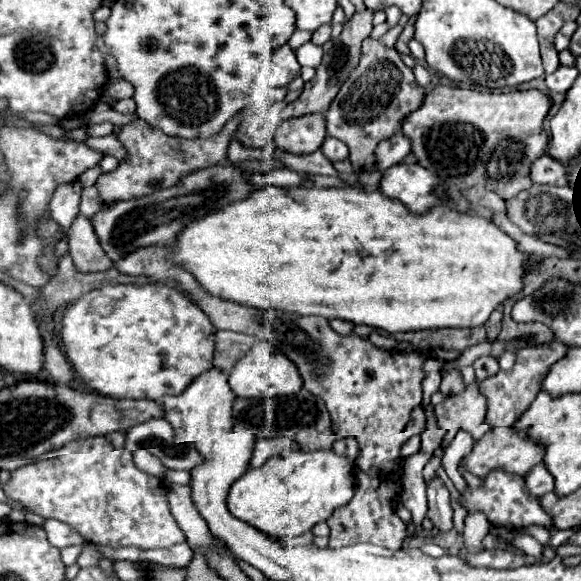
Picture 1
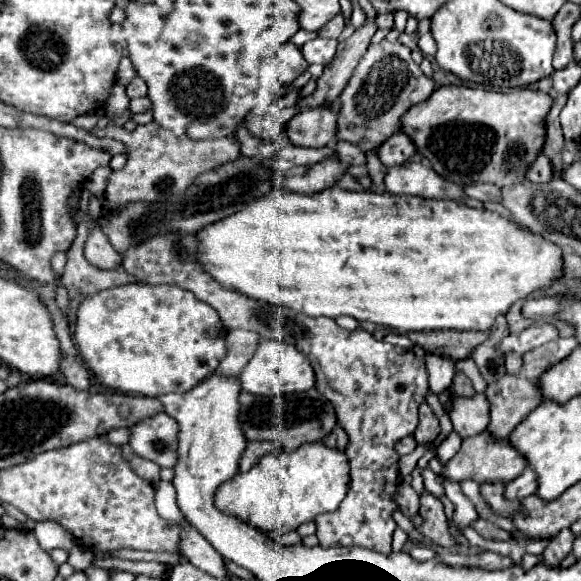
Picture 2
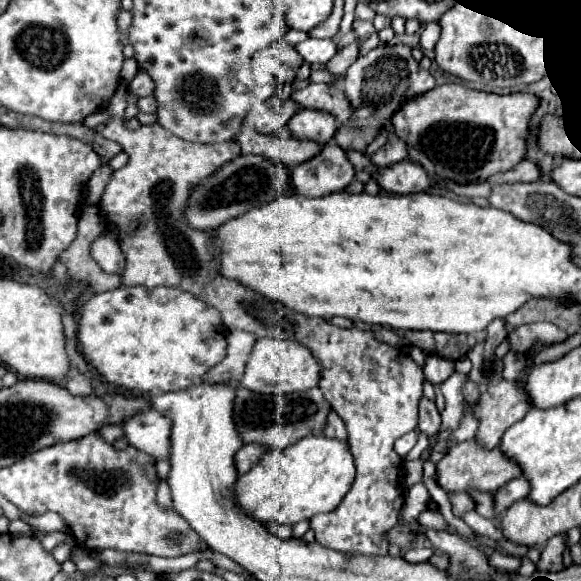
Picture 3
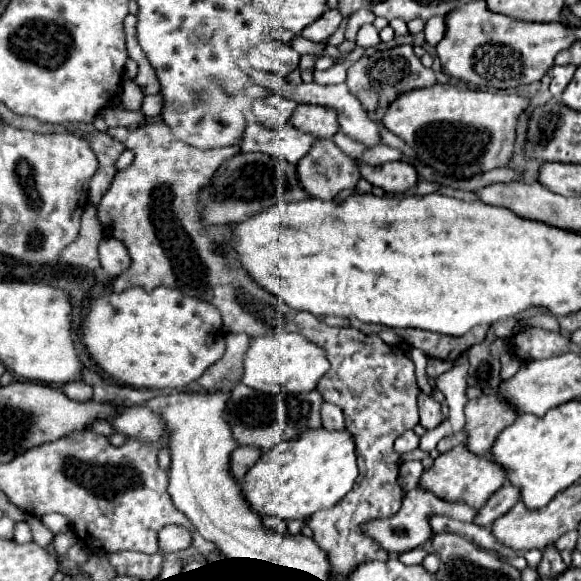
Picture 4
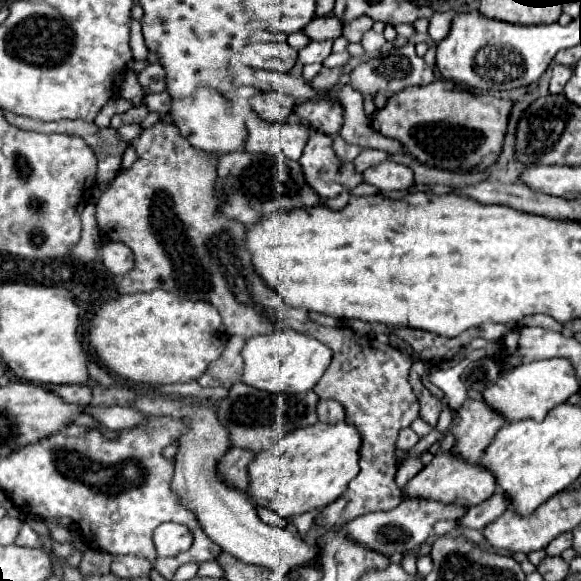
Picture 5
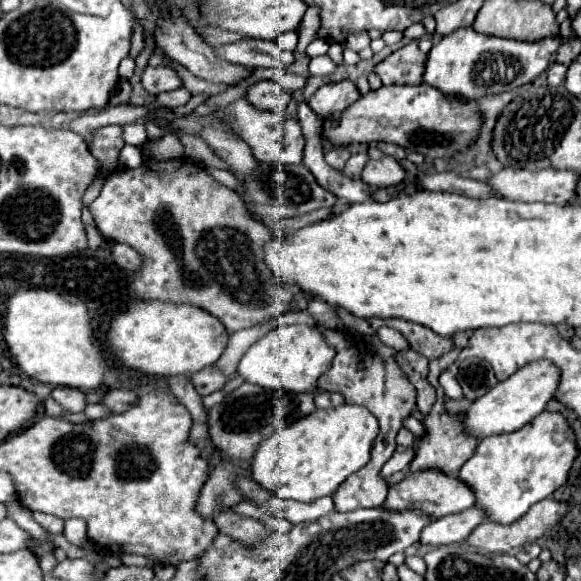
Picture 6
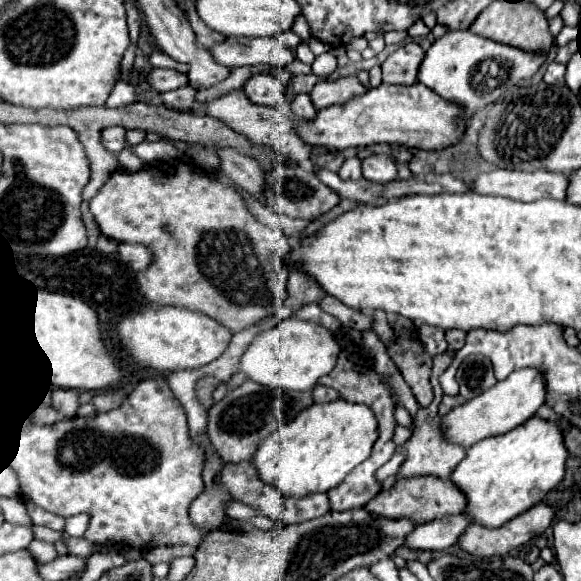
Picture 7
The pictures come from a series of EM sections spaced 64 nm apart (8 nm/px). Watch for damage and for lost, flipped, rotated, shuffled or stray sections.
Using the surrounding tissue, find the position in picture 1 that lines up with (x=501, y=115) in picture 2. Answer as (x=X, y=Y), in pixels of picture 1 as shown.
(x=491, y=116)

